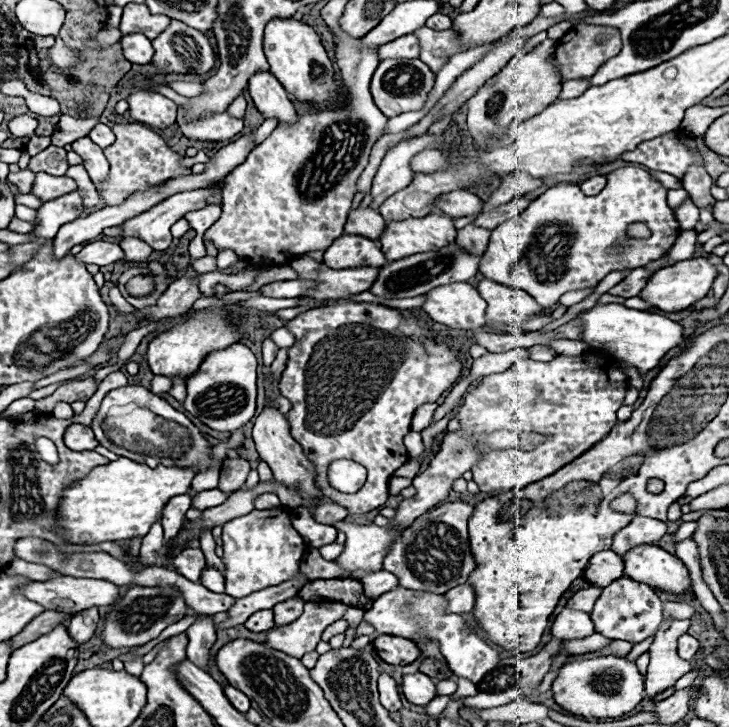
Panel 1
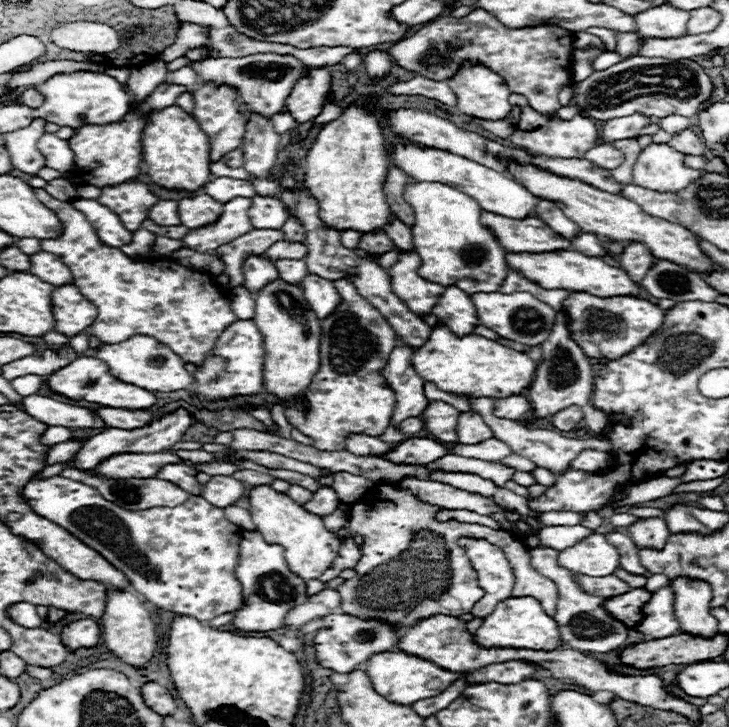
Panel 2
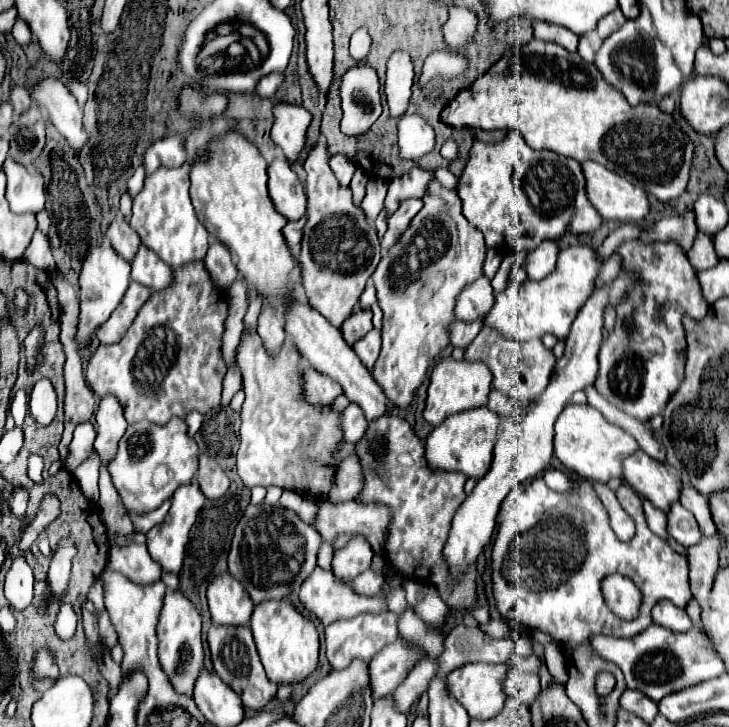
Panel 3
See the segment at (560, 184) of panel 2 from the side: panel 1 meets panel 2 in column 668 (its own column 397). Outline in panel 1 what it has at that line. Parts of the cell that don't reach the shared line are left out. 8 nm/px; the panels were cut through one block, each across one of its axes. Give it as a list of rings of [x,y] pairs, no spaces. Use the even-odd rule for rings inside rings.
[[[428,214],[424,218],[390,222],[378,242],[388,262],[396,262],[404,256],[444,248],[454,240],[456,230],[452,220],[440,214]]]

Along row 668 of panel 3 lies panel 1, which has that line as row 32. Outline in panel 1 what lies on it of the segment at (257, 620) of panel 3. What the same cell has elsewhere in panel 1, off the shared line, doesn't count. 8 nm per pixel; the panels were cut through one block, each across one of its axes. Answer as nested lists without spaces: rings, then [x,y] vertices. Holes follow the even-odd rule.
[[[276,18],[266,24],[264,32],[264,52],[270,64],[270,72],[284,84],[284,90],[294,94],[300,102],[310,102],[312,106],[330,108],[342,100],[340,82],[334,78],[334,68],[326,50],[320,44],[318,34],[300,20]]]

